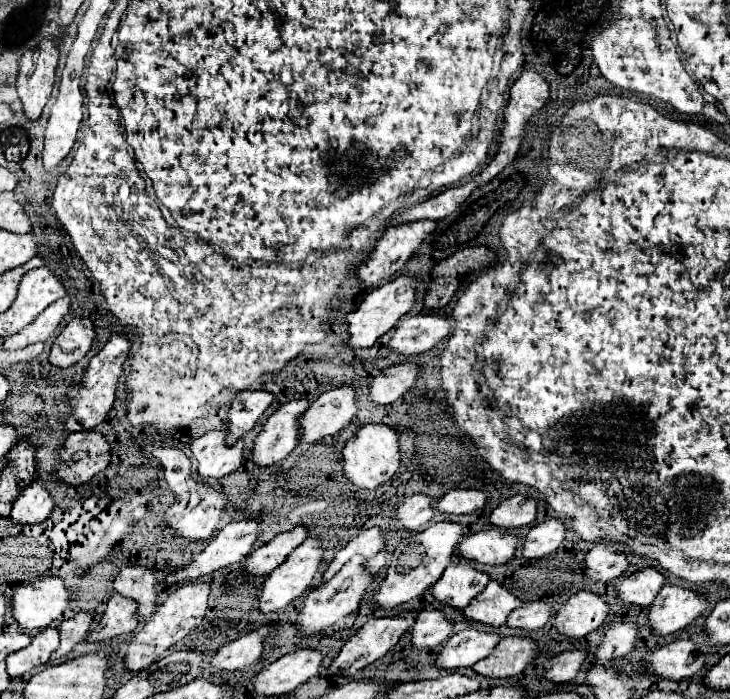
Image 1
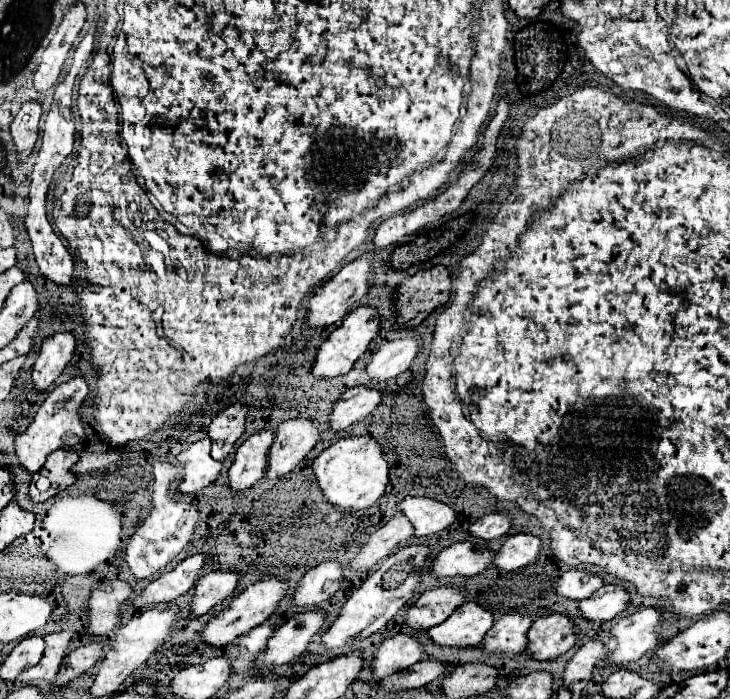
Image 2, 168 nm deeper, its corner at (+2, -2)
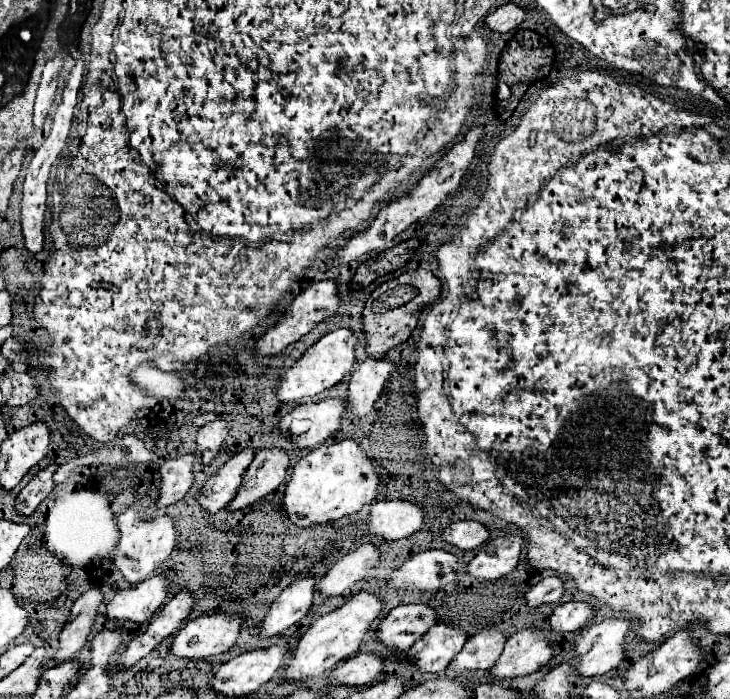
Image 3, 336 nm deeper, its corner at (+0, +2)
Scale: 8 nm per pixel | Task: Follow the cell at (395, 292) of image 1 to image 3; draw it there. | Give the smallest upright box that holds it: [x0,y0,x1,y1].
[278,328,358,404]

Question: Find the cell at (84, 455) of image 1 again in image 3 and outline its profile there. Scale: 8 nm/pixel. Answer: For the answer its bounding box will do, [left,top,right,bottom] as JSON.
[16,464,58,514]

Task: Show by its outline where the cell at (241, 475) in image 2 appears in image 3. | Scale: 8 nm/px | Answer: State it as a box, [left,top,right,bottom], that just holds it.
[198,448,254,512]

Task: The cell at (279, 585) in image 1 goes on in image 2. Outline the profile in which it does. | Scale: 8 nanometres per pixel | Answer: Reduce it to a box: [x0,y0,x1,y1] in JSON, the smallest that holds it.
[200,578,286,648]

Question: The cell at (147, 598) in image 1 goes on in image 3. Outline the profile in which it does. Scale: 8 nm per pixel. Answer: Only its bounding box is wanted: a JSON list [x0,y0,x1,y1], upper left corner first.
[54,588,104,660]

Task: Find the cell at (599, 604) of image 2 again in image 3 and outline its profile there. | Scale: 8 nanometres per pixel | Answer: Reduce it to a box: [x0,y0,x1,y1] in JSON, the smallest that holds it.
[550,602,596,632]

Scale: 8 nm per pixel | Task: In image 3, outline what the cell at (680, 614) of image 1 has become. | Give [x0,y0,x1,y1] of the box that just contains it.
[574,618,632,676]

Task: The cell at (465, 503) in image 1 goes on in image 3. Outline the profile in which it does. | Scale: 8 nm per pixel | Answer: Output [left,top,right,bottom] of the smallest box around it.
[368,500,426,542]

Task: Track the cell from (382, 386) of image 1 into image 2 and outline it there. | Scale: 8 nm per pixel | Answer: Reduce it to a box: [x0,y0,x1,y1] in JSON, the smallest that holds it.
[330,386,380,432]

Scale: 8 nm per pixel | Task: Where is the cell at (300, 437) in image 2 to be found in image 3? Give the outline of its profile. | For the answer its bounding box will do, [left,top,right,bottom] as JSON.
[228,448,290,510]

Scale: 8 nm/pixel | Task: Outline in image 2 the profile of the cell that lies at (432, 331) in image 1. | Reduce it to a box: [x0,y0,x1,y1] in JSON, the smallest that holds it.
[366,334,420,388]

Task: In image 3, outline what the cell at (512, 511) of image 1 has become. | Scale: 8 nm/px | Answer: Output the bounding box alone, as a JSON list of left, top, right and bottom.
[444,520,490,550]

